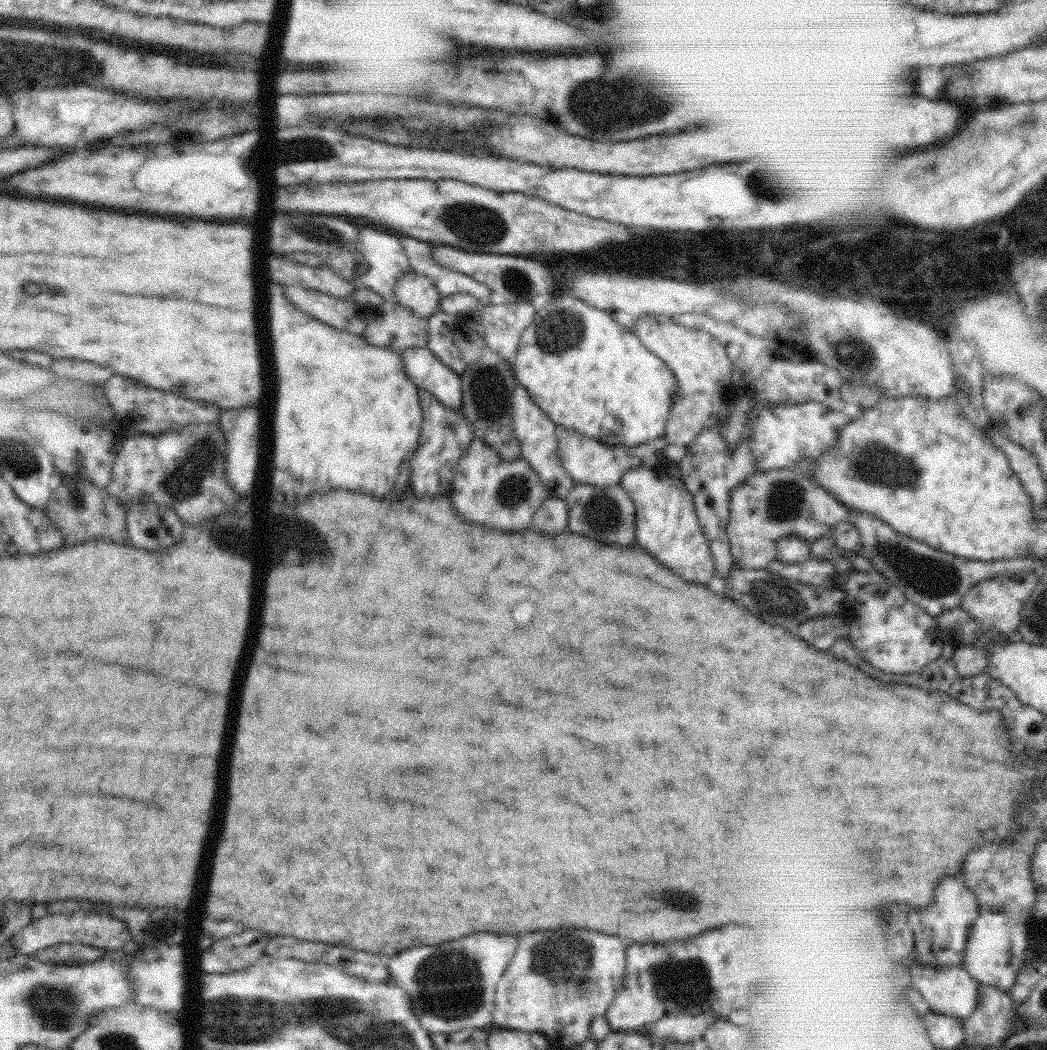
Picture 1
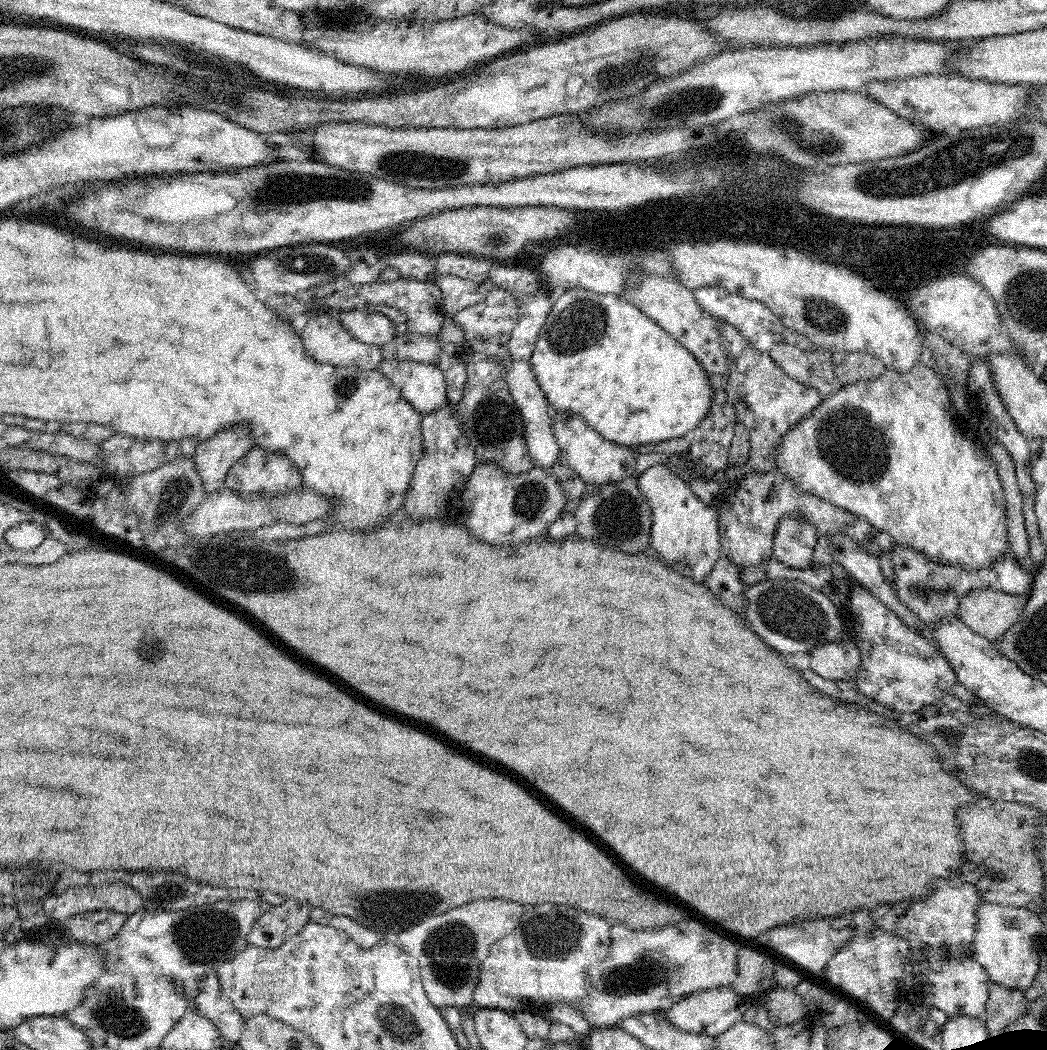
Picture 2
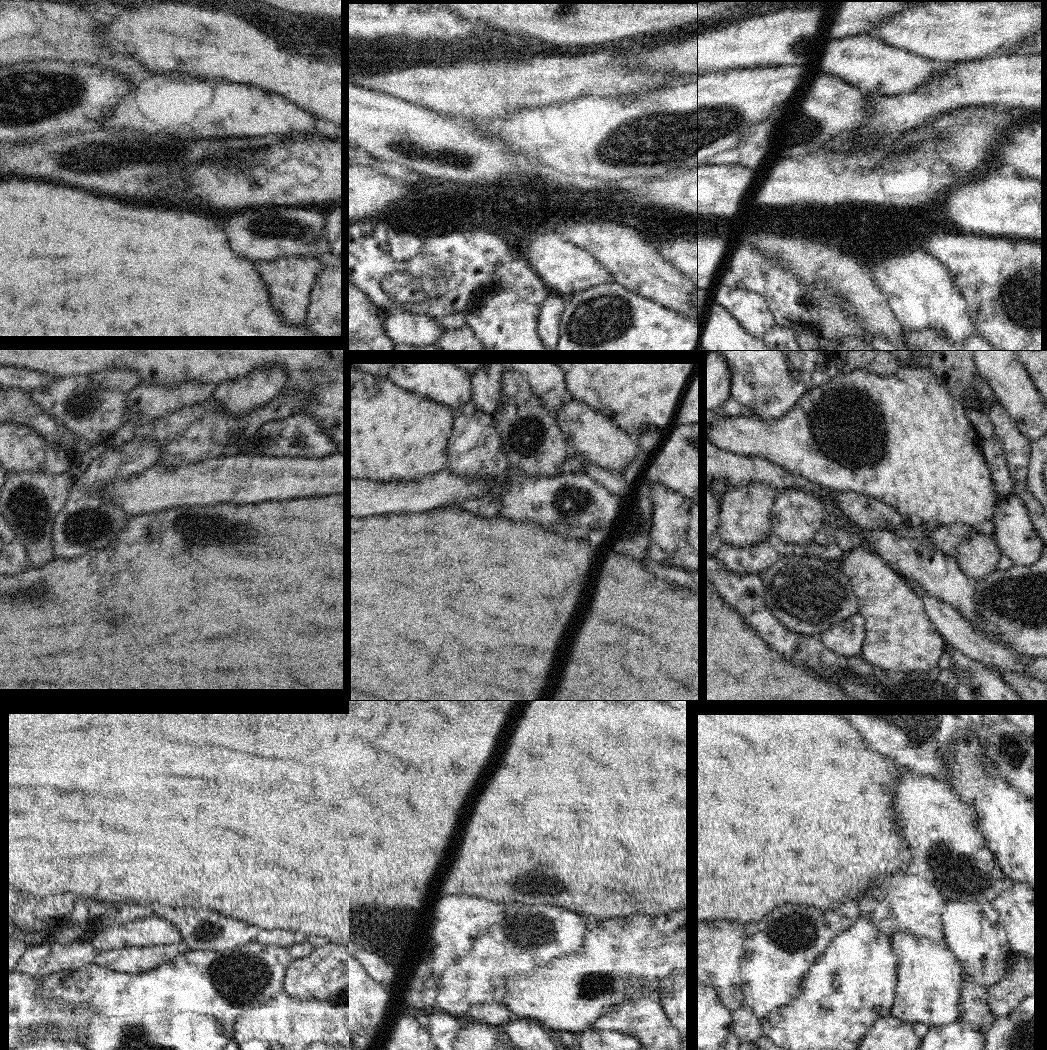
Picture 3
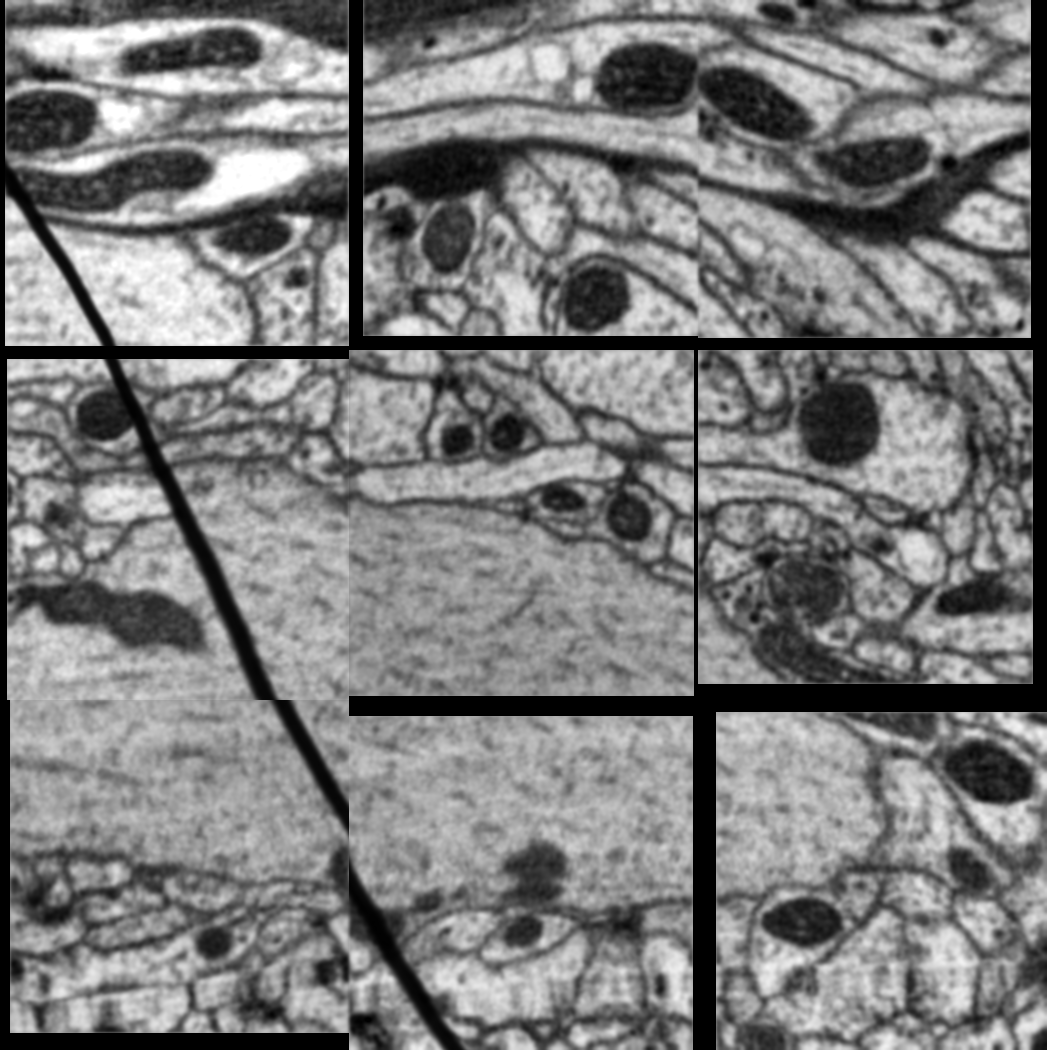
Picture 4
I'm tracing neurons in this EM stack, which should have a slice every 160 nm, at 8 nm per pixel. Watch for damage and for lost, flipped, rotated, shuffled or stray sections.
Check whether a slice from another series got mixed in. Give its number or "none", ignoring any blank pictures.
none

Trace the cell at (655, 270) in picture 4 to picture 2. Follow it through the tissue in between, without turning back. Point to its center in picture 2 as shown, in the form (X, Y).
(765, 399)

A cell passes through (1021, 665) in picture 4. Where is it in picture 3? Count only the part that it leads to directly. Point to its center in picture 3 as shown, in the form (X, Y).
(950, 624)

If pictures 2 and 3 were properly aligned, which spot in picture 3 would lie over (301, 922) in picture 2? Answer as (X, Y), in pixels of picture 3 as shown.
(340, 969)

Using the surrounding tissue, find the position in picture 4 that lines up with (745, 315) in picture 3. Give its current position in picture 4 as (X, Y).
(745, 325)

